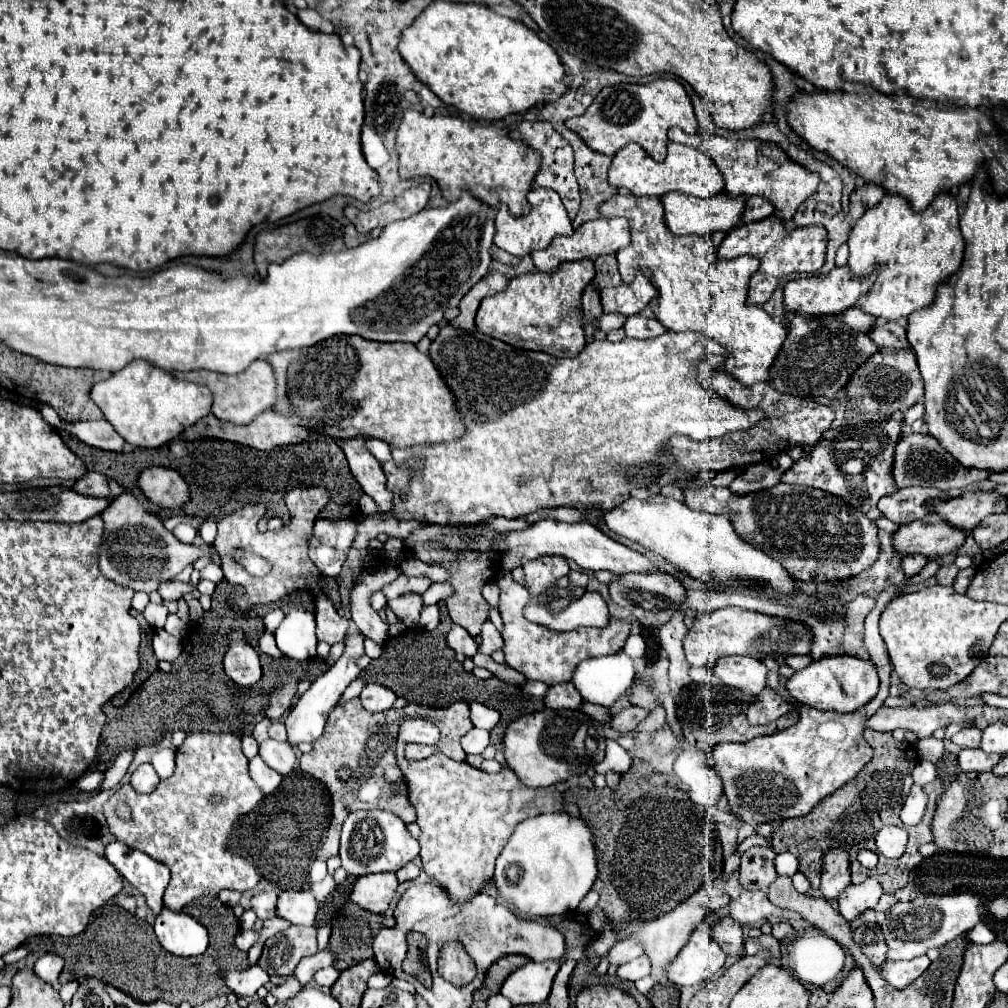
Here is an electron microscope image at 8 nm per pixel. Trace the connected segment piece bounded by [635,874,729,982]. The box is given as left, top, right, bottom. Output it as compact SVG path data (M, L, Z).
M709 874L707 880L705 880L705 884L703 884L695 894L691 894L689 900L679 902L671 912L667 912L667 914L663 914L663 916L655 918L655 920L651 920L651 922L647 922L645 928L643 928L639 934L635 934L635 938L641 938L641 940L643 940L643 944L645 944L645 954L651 958L651 966L653 966L651 976L653 976L655 982L663 982L663 980L665 980L663 966L683 948L683 944L689 940L691 932L693 932L693 930L701 924L701 920L707 916L707 906L717 906L717 910L721 910L721 908L725 908L727 904L729 904L729 896L725 896L725 892L717 886L715 878Z

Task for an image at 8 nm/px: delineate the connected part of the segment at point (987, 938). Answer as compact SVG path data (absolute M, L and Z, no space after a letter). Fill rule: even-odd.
M981 922L971 930L971 941L977 944L988 944L996 939L996 933L990 927Z

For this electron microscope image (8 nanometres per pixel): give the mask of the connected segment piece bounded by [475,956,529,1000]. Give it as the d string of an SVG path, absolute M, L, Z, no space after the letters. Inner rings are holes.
M503 956L503 958L499 958L497 962L493 962L491 968L487 970L483 988L475 992L475 998L477 998L477 1000L487 1000L489 996L499 994L505 978L507 978L511 972L515 972L517 968L525 966L527 962L529 962L529 958L525 958L525 956Z

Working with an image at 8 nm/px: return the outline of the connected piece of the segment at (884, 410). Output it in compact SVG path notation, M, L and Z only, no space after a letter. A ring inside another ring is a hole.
M879 348L871 358L867 358L845 384L847 398L853 412L859 414L883 414L905 412L913 404L923 400L923 380L917 368L915 354L909 348Z

